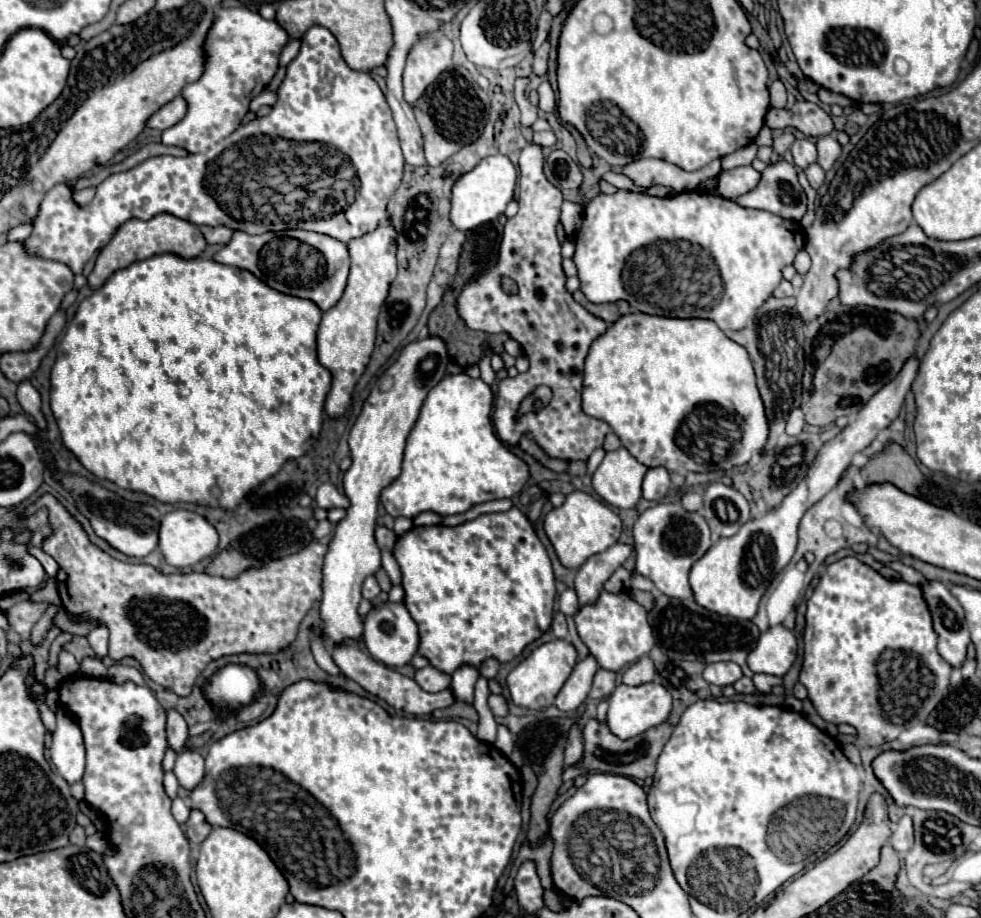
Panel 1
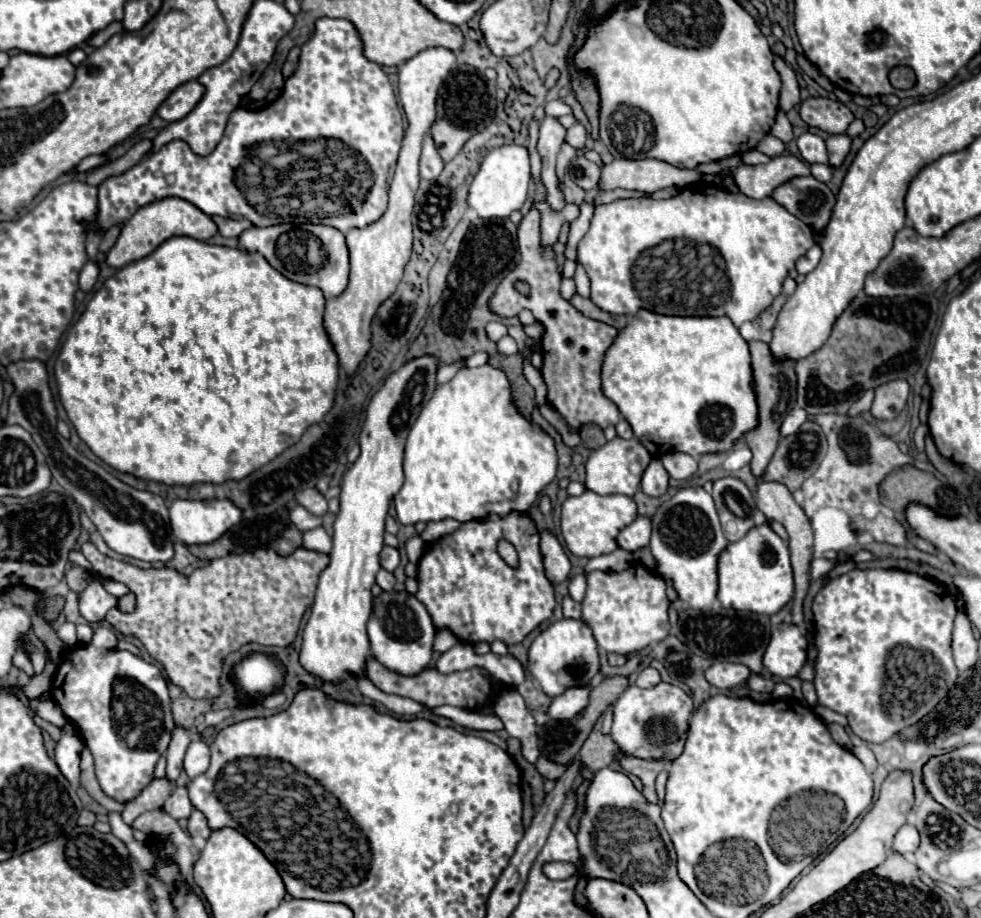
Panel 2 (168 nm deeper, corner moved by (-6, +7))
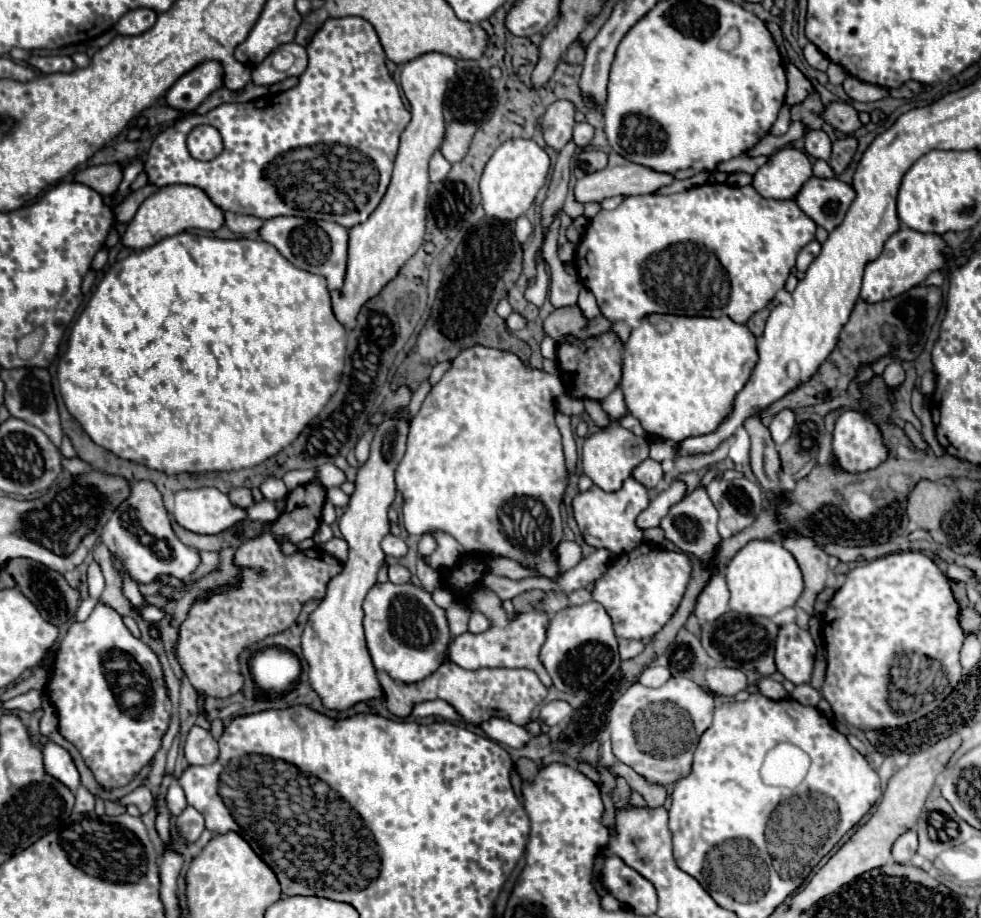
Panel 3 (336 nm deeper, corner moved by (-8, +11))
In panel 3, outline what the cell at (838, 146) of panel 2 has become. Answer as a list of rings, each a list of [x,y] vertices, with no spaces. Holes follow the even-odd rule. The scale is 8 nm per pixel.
[[[855,136],[839,138],[839,140],[833,144],[833,154],[831,154],[829,166],[833,168],[835,174],[841,174],[841,172],[847,168],[847,164],[851,162],[855,150],[857,150],[857,138],[855,138]]]

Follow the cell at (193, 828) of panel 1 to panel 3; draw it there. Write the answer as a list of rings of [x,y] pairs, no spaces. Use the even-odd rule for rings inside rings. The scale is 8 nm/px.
[[[187,806],[187,808],[183,810],[183,814],[177,816],[177,830],[179,830],[179,834],[181,834],[183,838],[187,838],[187,840],[193,844],[193,842],[201,836],[201,832],[205,830],[201,812],[197,812],[195,808]]]

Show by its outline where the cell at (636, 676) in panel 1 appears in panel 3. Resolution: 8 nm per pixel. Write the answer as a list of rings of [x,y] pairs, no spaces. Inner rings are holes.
[[[649,666],[641,676],[639,676],[639,682],[643,686],[649,686],[649,688],[659,688],[663,686],[667,680],[671,678],[671,672],[663,666]]]

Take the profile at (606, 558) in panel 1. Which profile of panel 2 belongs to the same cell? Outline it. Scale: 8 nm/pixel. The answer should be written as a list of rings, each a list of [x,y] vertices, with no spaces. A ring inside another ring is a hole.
[[[637,516],[627,528],[623,528],[617,536],[617,542],[623,550],[635,552],[643,546],[649,544],[651,538],[651,518],[647,516]]]

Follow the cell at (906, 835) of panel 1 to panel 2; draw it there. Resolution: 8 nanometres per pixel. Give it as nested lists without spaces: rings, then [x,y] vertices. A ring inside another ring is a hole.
[[[905,824],[893,840],[893,850],[899,854],[907,854],[907,852],[915,852],[917,846],[919,846],[919,832],[913,826]]]

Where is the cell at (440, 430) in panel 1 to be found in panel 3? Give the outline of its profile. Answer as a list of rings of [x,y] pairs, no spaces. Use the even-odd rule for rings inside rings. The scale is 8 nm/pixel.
[[[473,346],[463,350],[455,360],[453,368],[443,374],[443,378],[433,386],[429,396],[425,398],[421,410],[413,416],[411,428],[409,428],[409,440],[403,460],[399,462],[395,470],[395,482],[397,490],[403,494],[403,524],[409,534],[425,534],[431,530],[443,530],[451,534],[469,554],[481,554],[487,552],[491,556],[505,556],[513,558],[523,564],[533,564],[539,570],[539,576],[555,578],[557,566],[555,566],[555,548],[561,542],[561,514],[559,504],[563,500],[563,492],[567,486],[567,470],[565,470],[565,456],[563,456],[563,444],[561,444],[561,432],[553,418],[553,400],[565,392],[565,384],[559,374],[547,374],[543,370],[533,370],[525,366],[515,354],[485,348],[485,346]]]

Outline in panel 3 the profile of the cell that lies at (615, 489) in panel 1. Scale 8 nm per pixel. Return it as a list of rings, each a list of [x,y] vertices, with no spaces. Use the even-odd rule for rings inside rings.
[[[613,424],[585,438],[585,446],[581,452],[581,466],[583,466],[583,474],[587,474],[595,486],[599,486],[605,492],[617,492],[621,490],[623,482],[631,476],[631,472],[647,458],[649,458],[647,438],[635,436],[633,432],[621,428],[619,424]]]

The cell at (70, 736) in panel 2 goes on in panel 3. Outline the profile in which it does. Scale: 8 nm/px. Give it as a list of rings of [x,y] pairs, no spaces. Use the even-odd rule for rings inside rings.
[[[45,742],[43,746],[43,760],[45,760],[45,770],[61,780],[65,786],[69,786],[73,792],[79,788],[79,772],[73,764],[73,758],[65,748],[61,748],[55,742]]]

